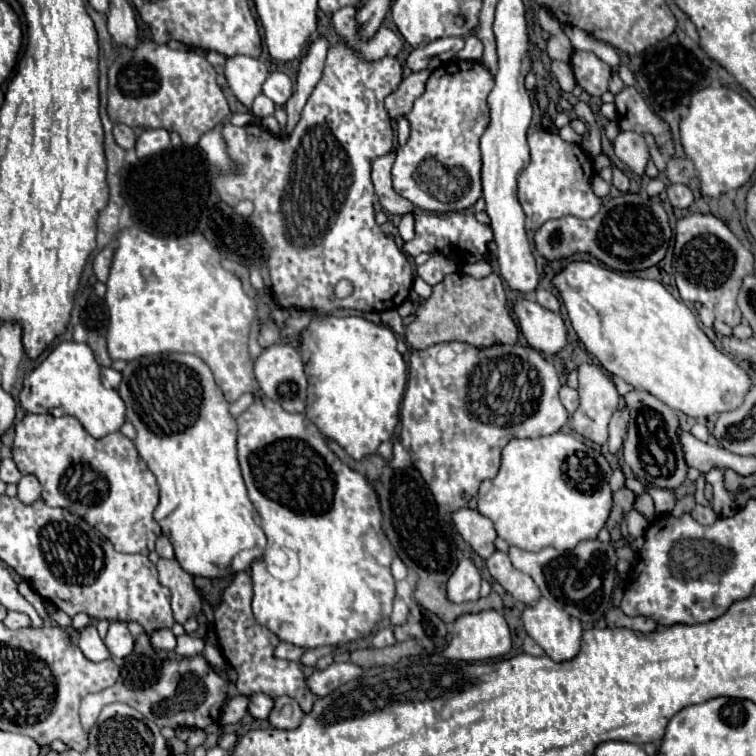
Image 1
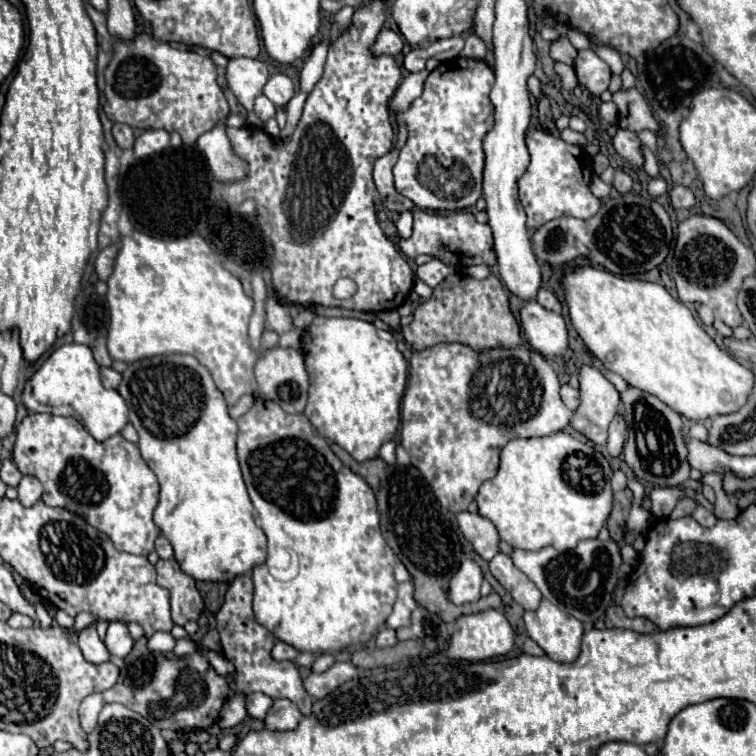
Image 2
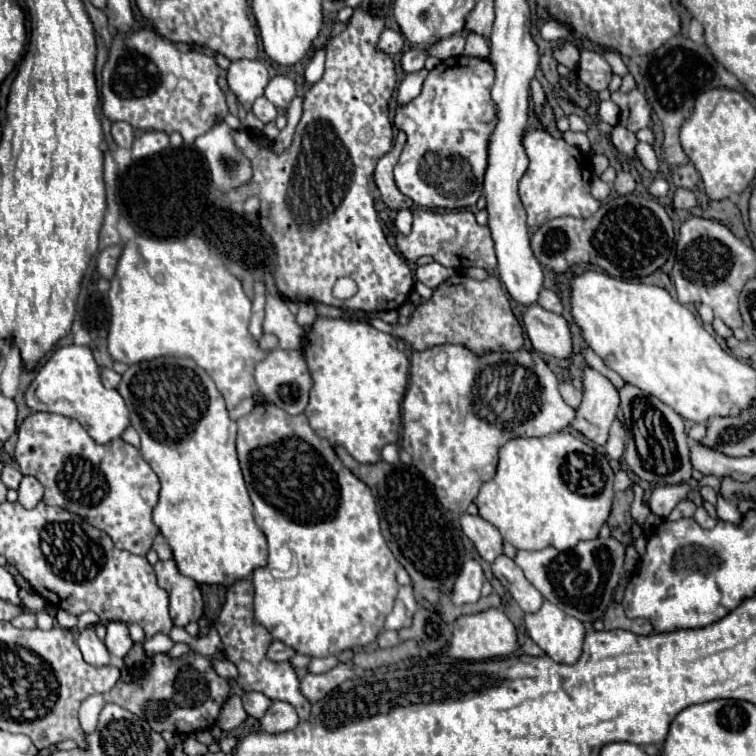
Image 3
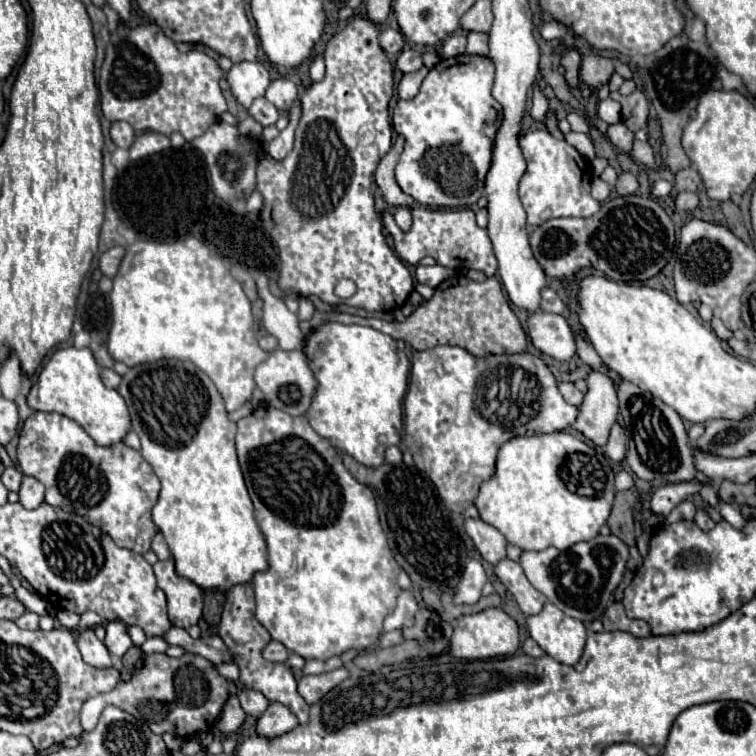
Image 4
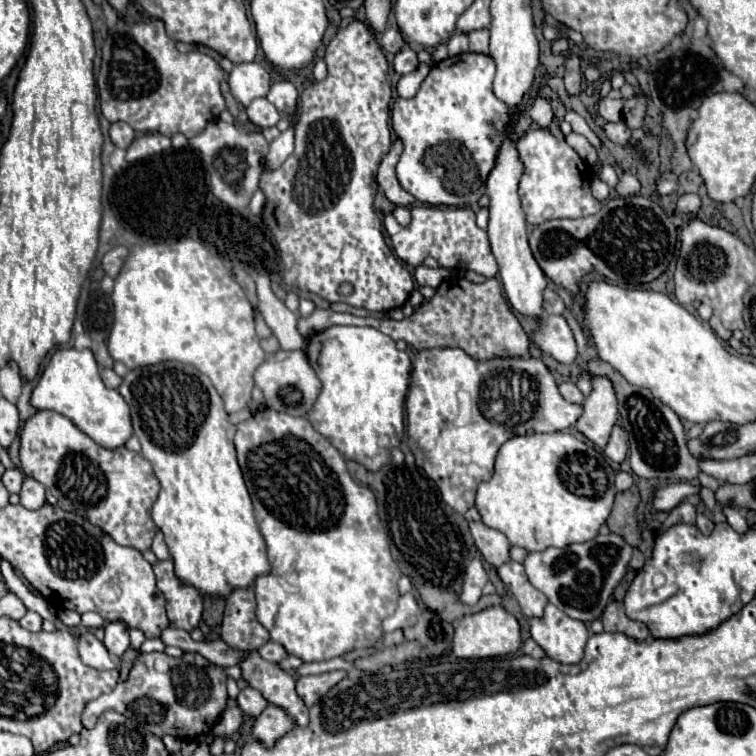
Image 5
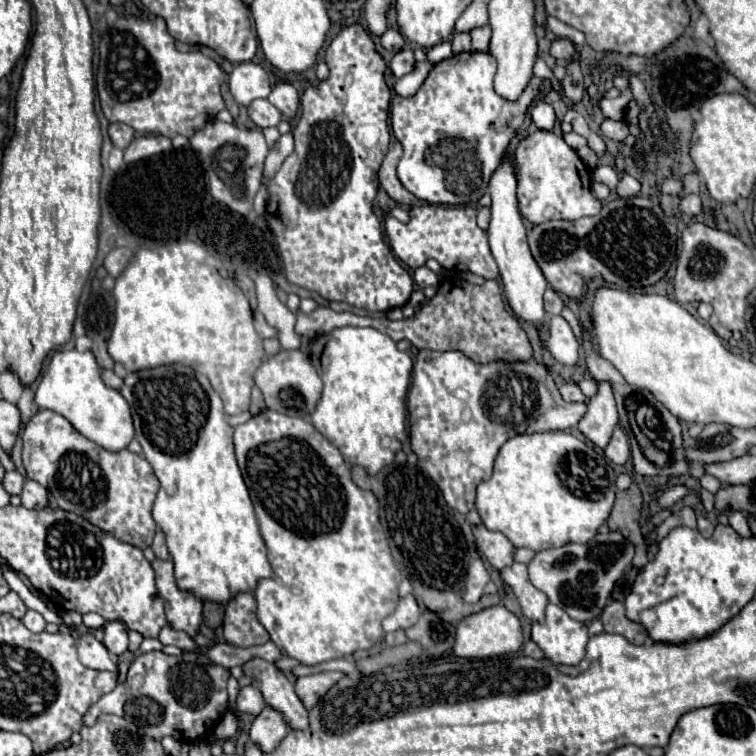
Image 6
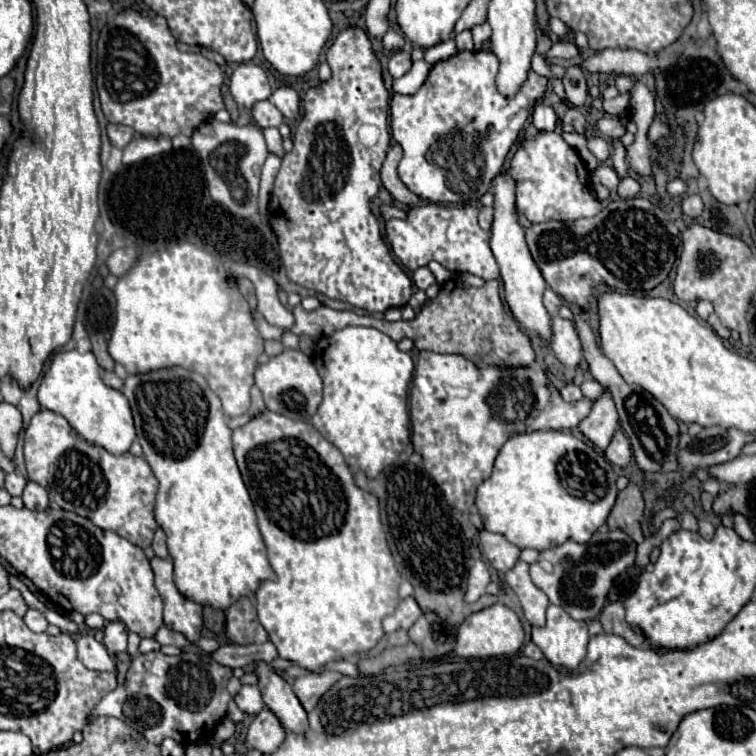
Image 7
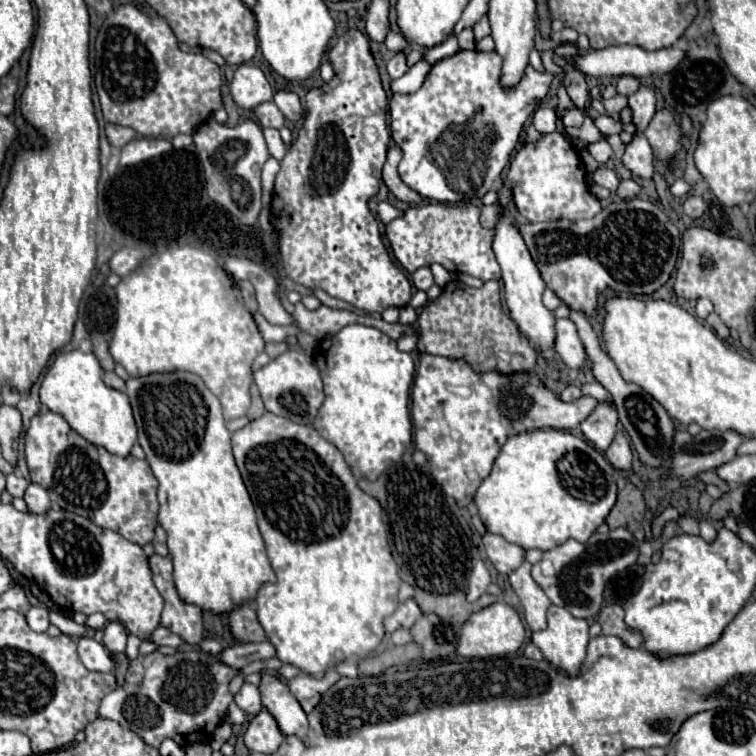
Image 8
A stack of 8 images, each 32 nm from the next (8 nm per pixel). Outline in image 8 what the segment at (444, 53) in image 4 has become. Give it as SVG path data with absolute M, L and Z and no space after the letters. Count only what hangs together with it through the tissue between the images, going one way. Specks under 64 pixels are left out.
M472 28L462 30L456 38L458 38L458 44L460 44L460 50L474 50L474 34L472 34Z

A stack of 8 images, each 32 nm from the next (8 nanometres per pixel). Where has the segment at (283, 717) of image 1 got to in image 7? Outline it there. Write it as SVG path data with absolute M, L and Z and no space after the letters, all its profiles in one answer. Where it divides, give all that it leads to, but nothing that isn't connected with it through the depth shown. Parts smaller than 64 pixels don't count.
M264 708L250 724L246 744L264 754L270 754L284 742L284 738L286 738L286 730L280 718L270 708Z

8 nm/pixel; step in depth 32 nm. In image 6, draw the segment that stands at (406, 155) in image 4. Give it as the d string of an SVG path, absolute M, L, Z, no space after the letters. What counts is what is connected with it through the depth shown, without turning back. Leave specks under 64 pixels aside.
M456 54L434 64L414 96L396 96L392 100L392 132L404 146L404 154L398 162L398 180L418 200L428 204L468 206L476 204L486 192L492 172L500 164L504 150L542 86L542 80L534 76L520 100L504 102L504 98L494 92L494 74L496 60L490 54Z

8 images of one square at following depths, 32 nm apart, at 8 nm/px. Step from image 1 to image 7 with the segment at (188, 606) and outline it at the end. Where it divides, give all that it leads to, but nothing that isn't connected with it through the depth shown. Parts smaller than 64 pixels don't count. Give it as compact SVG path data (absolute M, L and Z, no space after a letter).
M152 558L150 560L154 576L156 576L156 588L164 600L164 622L168 628L182 632L190 642L196 642L200 638L202 630L202 606L184 594L178 592L174 578L172 578L172 560L166 558Z

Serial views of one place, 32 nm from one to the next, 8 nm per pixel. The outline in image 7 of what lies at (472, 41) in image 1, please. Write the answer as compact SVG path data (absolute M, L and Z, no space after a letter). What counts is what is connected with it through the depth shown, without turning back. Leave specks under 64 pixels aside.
M484 22L480 26L474 26L472 28L472 38L474 38L474 50L482 50L484 42L490 40L490 26L488 26L488 22Z

